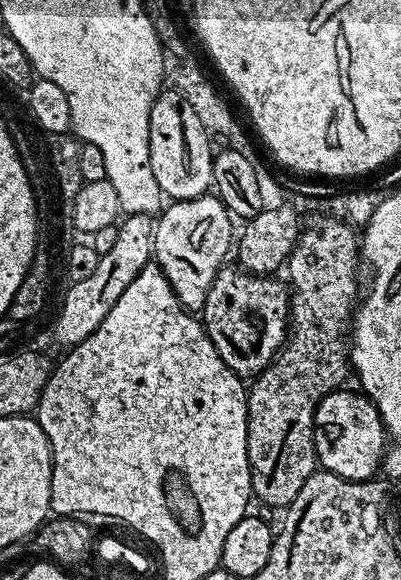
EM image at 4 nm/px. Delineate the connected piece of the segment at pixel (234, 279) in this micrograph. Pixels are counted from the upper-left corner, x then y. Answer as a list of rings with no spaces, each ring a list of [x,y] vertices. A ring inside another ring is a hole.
[[[225,266],[214,278],[213,292],[206,294],[206,302],[202,309],[204,330],[209,334],[215,333],[216,324],[212,320],[217,320],[220,324],[228,323],[228,352],[226,348],[228,368],[241,378],[259,376],[276,359],[276,353],[284,347],[284,342],[288,338],[290,331],[290,292],[283,283],[281,284],[271,275],[255,276],[253,272],[246,272],[239,266],[233,266],[233,268]],[[219,292],[228,292],[228,304],[219,304],[216,301]]]

